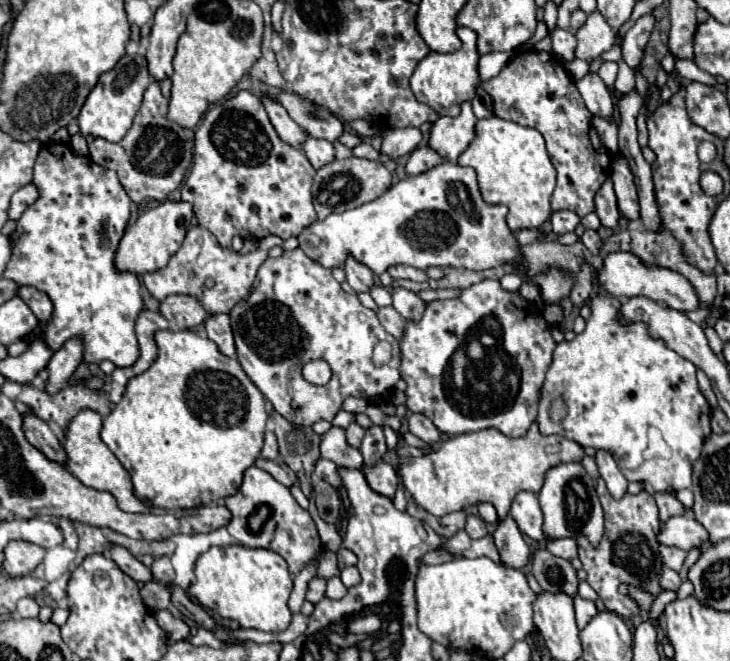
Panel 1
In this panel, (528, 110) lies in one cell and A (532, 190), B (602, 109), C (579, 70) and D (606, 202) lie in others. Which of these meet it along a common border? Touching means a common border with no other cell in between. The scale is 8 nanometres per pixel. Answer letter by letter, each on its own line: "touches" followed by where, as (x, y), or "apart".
A: touches (545, 147)
B: touches (583, 98)
C: touches (568, 72)
D: touches (597, 192)

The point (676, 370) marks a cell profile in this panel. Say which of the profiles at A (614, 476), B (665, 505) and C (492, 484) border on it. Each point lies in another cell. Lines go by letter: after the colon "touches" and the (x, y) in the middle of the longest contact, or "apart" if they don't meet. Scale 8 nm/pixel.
A: touches (615, 461)
B: touches (664, 491)
C: touches (559, 435)

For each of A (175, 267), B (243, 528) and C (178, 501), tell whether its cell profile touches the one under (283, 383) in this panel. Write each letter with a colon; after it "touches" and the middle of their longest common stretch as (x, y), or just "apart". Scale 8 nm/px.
A: touches (251, 288)
B: apart
C: touches (250, 379)

